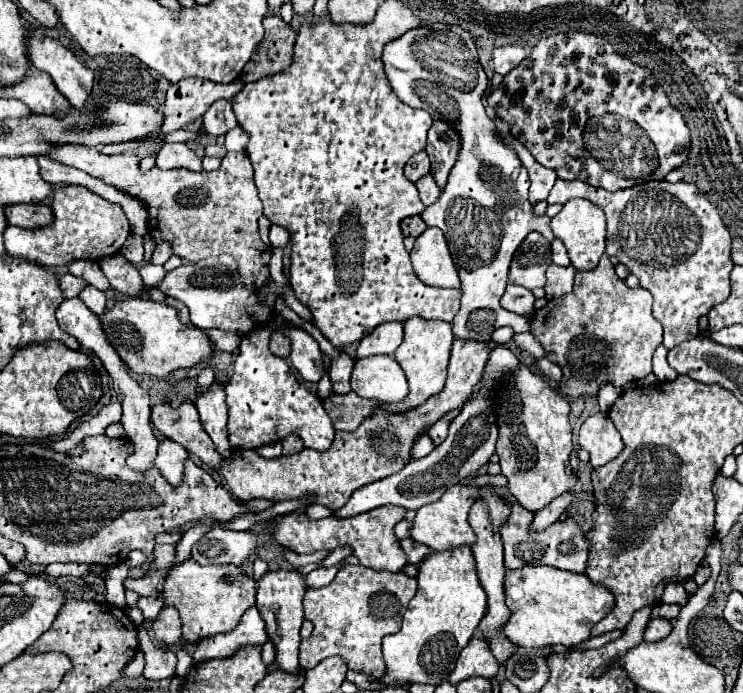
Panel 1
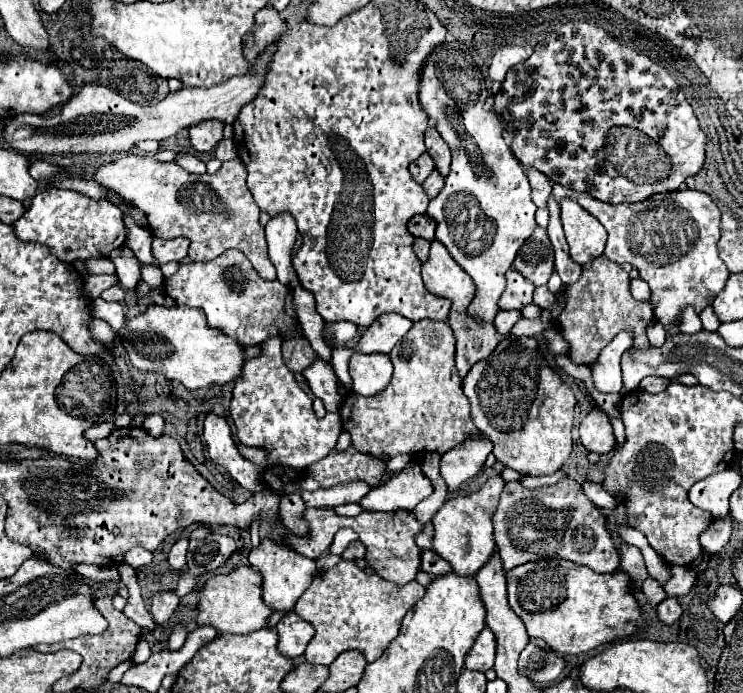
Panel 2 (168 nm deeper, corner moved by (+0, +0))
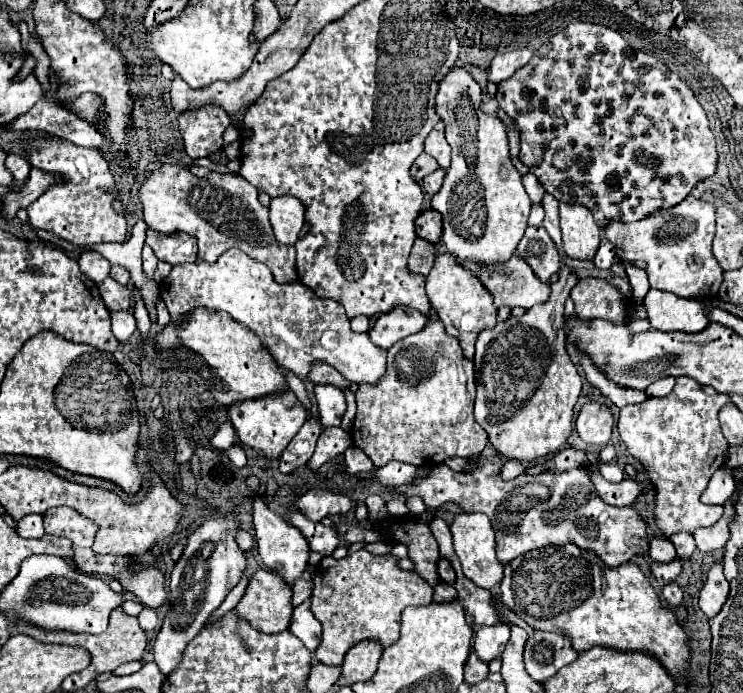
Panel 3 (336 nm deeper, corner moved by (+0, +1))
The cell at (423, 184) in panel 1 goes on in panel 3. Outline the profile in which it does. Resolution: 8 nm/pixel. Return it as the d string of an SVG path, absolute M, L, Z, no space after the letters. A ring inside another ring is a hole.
M438 168L436 172L432 172L432 174L428 174L424 180L422 180L422 186L424 186L424 190L428 192L428 194L436 194L438 190L440 190L440 186L442 186L442 180L444 180L444 168Z

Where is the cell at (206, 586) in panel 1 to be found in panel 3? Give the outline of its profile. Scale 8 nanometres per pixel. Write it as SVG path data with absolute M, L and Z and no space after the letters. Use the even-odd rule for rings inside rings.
M258 570L250 578L246 594L242 596L240 604L236 606L236 612L242 618L246 618L252 628L256 628L264 634L286 632L288 626L290 626L292 610L294 610L294 606L292 606L292 588L290 588L290 584L286 584L276 572L270 572L270 570Z

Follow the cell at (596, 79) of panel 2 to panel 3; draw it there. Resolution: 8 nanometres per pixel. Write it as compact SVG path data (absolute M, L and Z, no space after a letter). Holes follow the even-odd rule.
M574 22L570 24L564 32L558 32L540 46L540 50L532 56L530 64L526 68L518 70L510 80L504 80L498 86L496 92L498 106L520 126L520 140L522 140L522 150L520 150L520 160L530 168L530 172L540 180L544 190L558 198L560 202L574 202L574 204L584 204L592 212L602 212L606 220L618 220L618 222L636 222L642 220L656 210L662 208L672 208L680 204L692 188L704 180L710 178L716 172L716 162L718 162L718 152L716 152L716 140L714 134L710 132L706 112L702 104L698 102L694 90L680 80L676 72L672 72L662 60L658 60L652 54L646 54L642 50L634 50L624 36L620 36L616 30L602 26L602 24L590 24L590 22Z

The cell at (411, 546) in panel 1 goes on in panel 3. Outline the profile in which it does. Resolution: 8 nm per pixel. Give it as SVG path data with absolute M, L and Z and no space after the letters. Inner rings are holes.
M440 558L438 574L440 574L442 582L446 582L446 584L454 584L454 580L456 580L456 574L454 574L454 570L452 570L452 566L450 566L450 562L446 558Z

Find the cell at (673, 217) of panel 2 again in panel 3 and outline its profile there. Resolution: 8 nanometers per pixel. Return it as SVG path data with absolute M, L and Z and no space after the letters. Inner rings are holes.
M688 196L674 208L654 212L640 222L608 222L604 234L616 244L620 262L628 262L630 258L642 258L646 262L650 288L672 292L680 298L696 298L698 294L718 296L724 270L712 256L714 204Z

